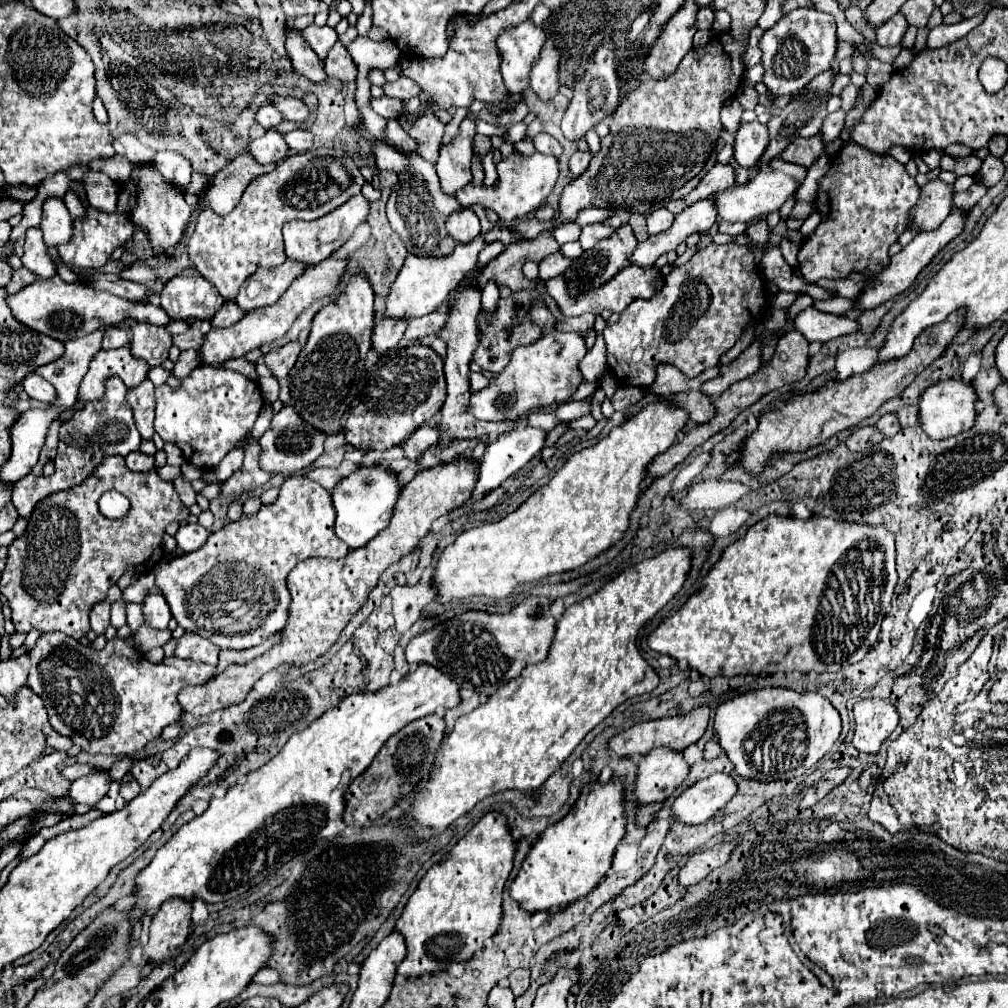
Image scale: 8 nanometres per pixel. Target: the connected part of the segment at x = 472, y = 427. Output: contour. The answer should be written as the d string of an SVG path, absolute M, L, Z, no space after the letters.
M493 242L493 244L487 244L481 252L479 252L479 260L477 260L477 266L475 270L471 270L463 282L459 284L459 290L451 292L449 300L447 300L447 322L443 326L443 330L435 332L437 338L443 338L447 342L447 356L445 356L445 378L447 378L447 400L441 408L441 414L439 414L439 430L441 430L441 438L439 438L439 446L447 446L451 440L455 438L483 438L483 436L489 436L489 434L499 434L499 432L505 432L505 430L512 430L517 427L517 424L521 420L525 420L532 413L554 413L558 405L551 405L529 411L522 418L517 421L501 421L501 422L484 422L473 418L471 414L465 414L465 408L467 408L467 402L471 398L471 392L469 392L469 362L471 362L471 354L475 352L475 346L479 344L477 342L477 312L481 310L481 290L477 286L477 272L483 270L483 266L487 266L487 262L495 260L501 252L505 250L505 244L501 242Z

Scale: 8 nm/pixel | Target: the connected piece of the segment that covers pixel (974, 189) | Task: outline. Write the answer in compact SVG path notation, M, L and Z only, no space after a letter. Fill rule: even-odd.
M975 182L975 186L971 186L971 190L967 192L957 192L955 198L953 198L953 208L959 208L959 210L971 210L985 194L987 194L987 186L981 184L981 182Z

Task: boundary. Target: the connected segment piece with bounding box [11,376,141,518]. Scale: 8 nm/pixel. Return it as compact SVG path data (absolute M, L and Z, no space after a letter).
M111 376L111 378L105 380L105 394L103 394L101 400L87 402L87 406L79 408L69 422L61 424L59 448L57 448L53 476L39 478L39 476L27 474L25 478L21 478L17 482L17 486L13 486L11 500L17 506L17 512L21 516L29 518L31 512L33 512L33 506L41 498L45 498L53 492L59 492L59 490L67 490L67 488L77 486L79 482L83 482L99 466L99 462L105 456L111 456L111 454L127 456L129 452L139 450L141 434L135 428L133 412L127 406L125 392L127 392L127 386L117 376Z

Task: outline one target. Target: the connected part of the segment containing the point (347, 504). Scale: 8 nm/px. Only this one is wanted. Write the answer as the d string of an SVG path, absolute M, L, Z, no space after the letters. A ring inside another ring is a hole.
M381 464L359 466L355 472L341 478L331 492L331 500L337 512L335 518L337 538L343 540L351 550L365 546L371 538L375 538L381 530L387 528L401 490L403 484L399 484L397 474L391 468Z

